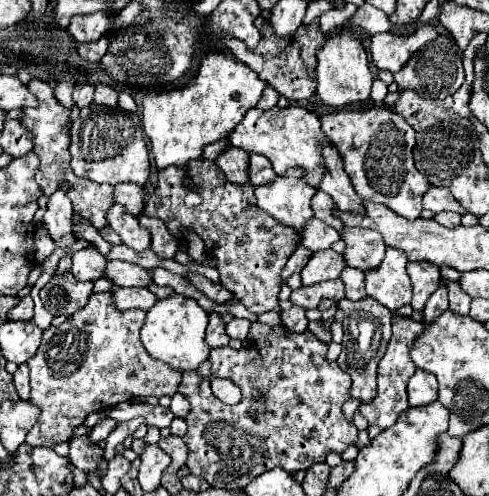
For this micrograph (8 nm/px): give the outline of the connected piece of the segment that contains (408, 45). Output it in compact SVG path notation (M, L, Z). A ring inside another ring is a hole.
M427 23L413 31L411 35L399 35L399 33L381 33L371 37L371 59L379 69L389 69L391 73L399 71L409 57L419 51L423 45L431 43L437 37L437 29L433 23Z

